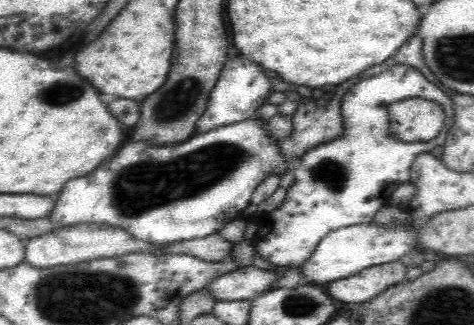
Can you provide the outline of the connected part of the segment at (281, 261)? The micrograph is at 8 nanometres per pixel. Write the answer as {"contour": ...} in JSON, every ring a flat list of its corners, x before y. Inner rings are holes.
{"contour":[[393,65,378,75,356,83,346,91,341,104,343,132,332,141,309,149,298,158,294,168,294,183,287,189,286,198,274,211,264,214,264,221,258,223,252,242,255,255,260,255,278,269,288,265,300,267,314,251,317,243,328,233,342,227,371,223,375,213,389,204,395,188,409,181,409,171,414,158,420,153,439,152,447,142,455,114,452,100,436,84,414,66],[420,98,438,103,445,114,445,124,434,140,408,143,398,140,388,125,388,111,392,103,404,99]]}

